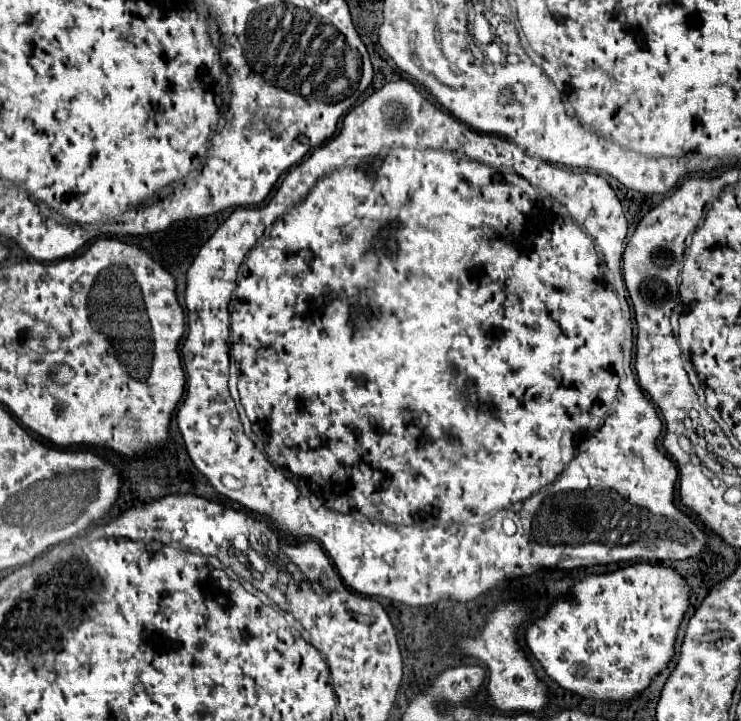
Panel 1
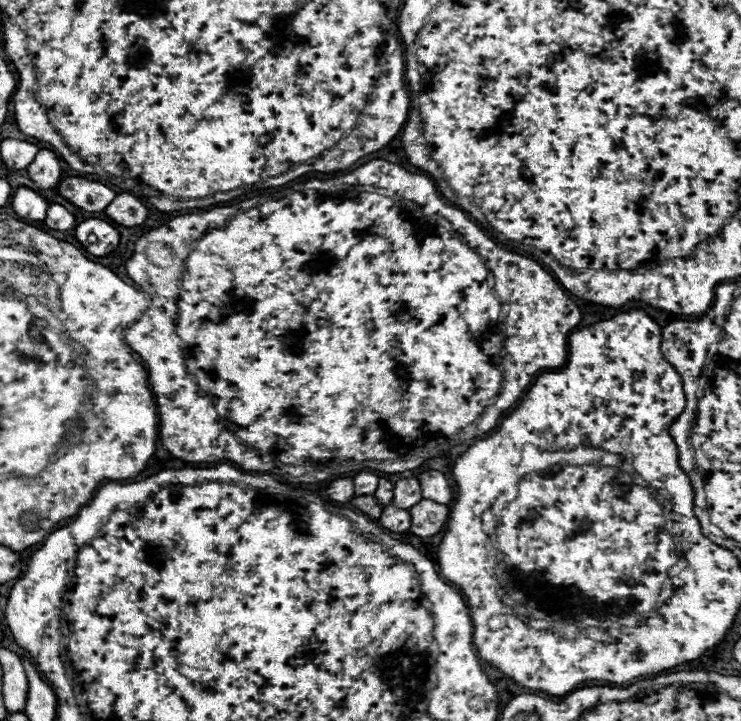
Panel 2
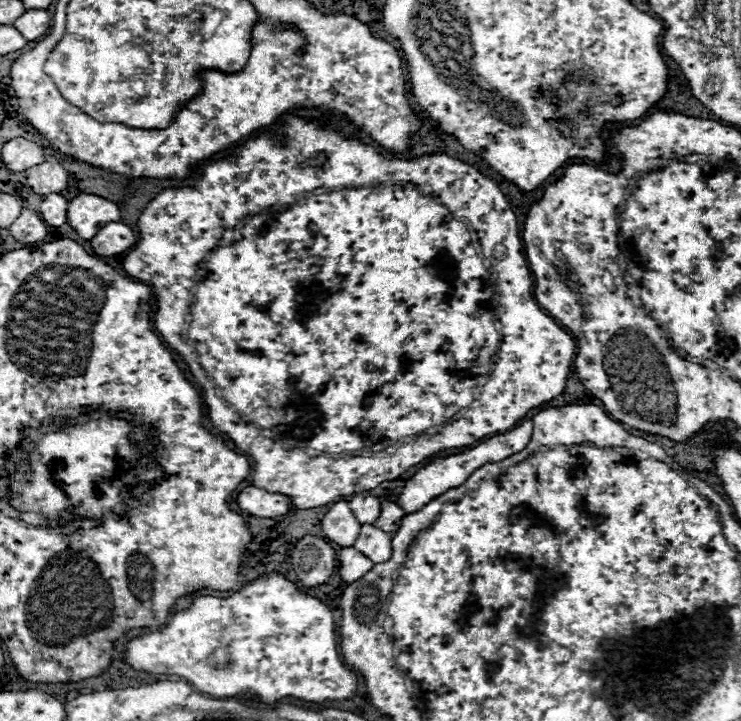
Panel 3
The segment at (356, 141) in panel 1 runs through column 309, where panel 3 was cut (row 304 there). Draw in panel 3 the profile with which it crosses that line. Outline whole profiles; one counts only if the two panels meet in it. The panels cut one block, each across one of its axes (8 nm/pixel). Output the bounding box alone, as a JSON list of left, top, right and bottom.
[122,114,576,510]

